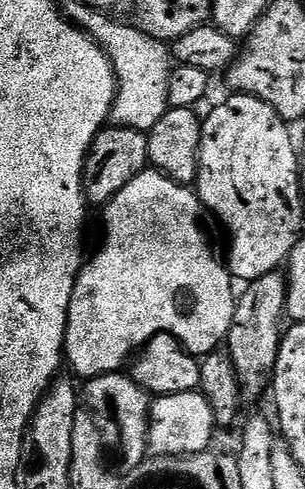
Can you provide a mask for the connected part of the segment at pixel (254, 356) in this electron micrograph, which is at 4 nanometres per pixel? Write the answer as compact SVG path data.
M279 273L266 274L249 283L235 303L226 350L237 370L241 404L244 408L256 405L265 390L267 393L269 389L281 342L280 320L283 321L286 309L286 283L285 277L280 277Z

